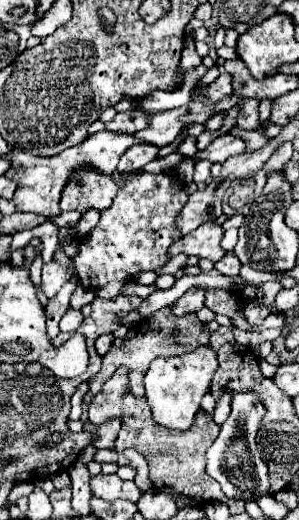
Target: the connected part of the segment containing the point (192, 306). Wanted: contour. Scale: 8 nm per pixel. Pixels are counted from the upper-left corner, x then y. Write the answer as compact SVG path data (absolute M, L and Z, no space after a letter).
M191 287L179 301L175 301L173 313L183 315L183 313L195 313L195 311L203 309L205 293L207 293L207 289L203 289L203 287Z

